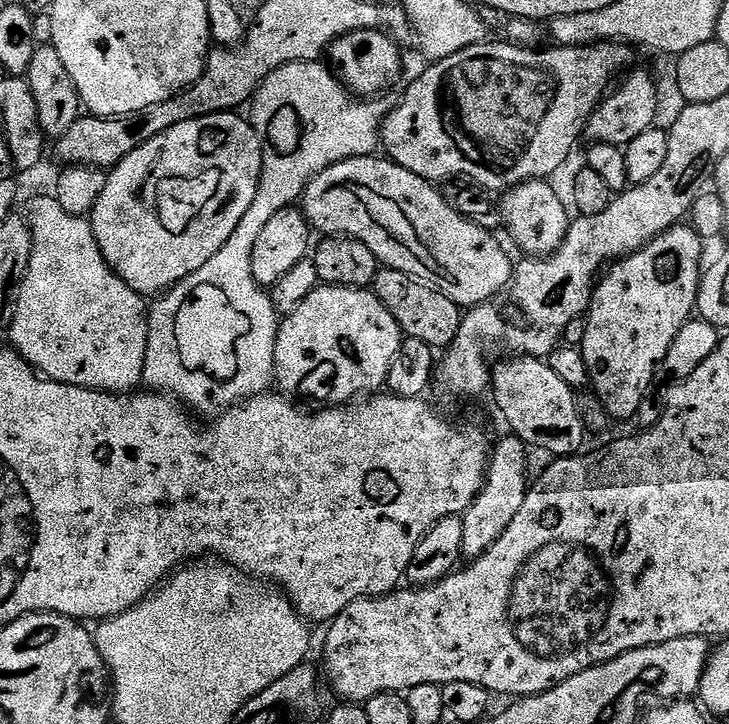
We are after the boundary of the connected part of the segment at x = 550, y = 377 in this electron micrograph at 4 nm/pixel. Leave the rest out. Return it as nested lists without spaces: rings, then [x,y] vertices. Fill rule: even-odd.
[[[516,356],[515,358],[504,358],[492,369],[492,383],[490,385],[490,396],[496,399],[496,408],[500,411],[502,419],[508,423],[507,431],[517,436],[529,449],[541,448],[549,452],[549,457],[563,458],[577,455],[585,447],[584,423],[576,409],[577,393],[543,359],[534,356]]]

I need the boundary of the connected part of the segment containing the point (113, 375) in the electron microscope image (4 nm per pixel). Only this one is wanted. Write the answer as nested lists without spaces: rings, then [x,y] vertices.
[[[55,195],[40,196],[26,211],[26,219],[29,228],[32,229],[32,249],[30,250],[30,262],[26,266],[26,274],[22,278],[20,287],[16,293],[16,307],[12,309],[12,319],[8,336],[11,347],[22,357],[31,368],[36,369],[41,376],[53,380],[54,382],[62,382],[70,386],[78,386],[79,388],[89,388],[95,392],[107,392],[109,394],[131,394],[141,387],[144,378],[144,367],[146,366],[146,342],[148,341],[148,314],[149,305],[146,303],[145,297],[138,295],[134,290],[130,290],[130,286],[126,286],[126,282],[122,282],[122,278],[118,278],[118,274],[114,274],[114,270],[106,262],[106,258],[102,258],[102,250],[98,246],[98,242],[94,238],[94,230],[91,223],[85,217],[75,216],[67,210],[62,210],[61,204],[56,200]]]

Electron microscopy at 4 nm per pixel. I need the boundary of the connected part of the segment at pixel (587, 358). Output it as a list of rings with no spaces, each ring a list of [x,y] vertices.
[[[677,226],[664,233],[663,236],[649,242],[645,248],[639,248],[634,254],[624,257],[623,260],[617,260],[599,277],[598,283],[594,288],[594,295],[591,305],[586,313],[586,321],[583,325],[584,343],[582,351],[584,354],[584,364],[588,367],[588,379],[590,381],[591,391],[595,392],[596,397],[602,402],[602,406],[606,406],[609,417],[624,420],[627,416],[635,417],[640,411],[642,402],[653,391],[652,384],[656,380],[656,367],[662,362],[662,358],[666,358],[666,350],[670,350],[670,342],[674,342],[674,338],[678,338],[678,330],[682,330],[682,326],[687,320],[693,319],[696,312],[696,299],[698,298],[698,290],[700,289],[700,278],[702,275],[702,263],[700,259],[704,256],[705,241],[700,239],[699,234],[692,229],[691,226]]]

